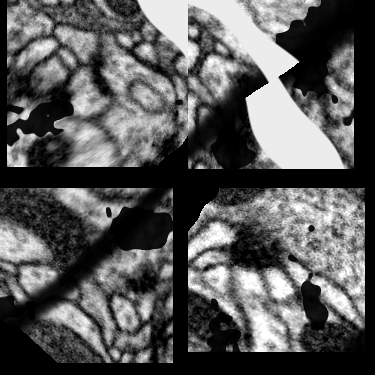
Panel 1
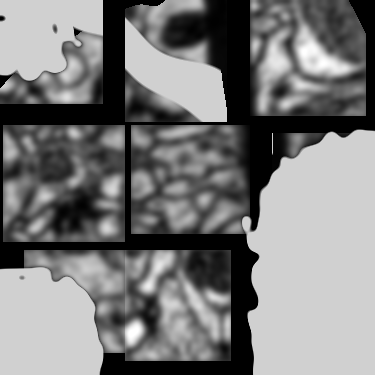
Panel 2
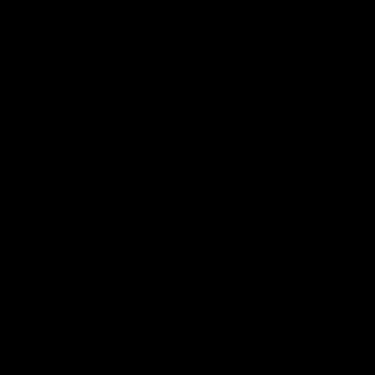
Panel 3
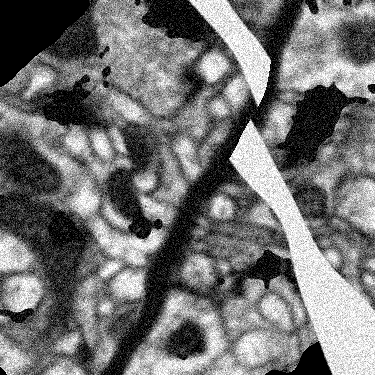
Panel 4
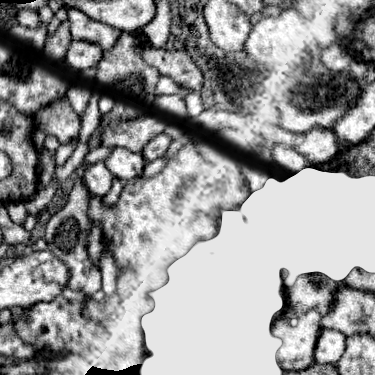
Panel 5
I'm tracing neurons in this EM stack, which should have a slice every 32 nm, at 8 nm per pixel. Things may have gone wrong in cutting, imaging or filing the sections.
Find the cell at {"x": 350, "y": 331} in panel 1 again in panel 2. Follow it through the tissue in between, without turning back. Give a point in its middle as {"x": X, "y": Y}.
{"x": 215, "y": 260}

